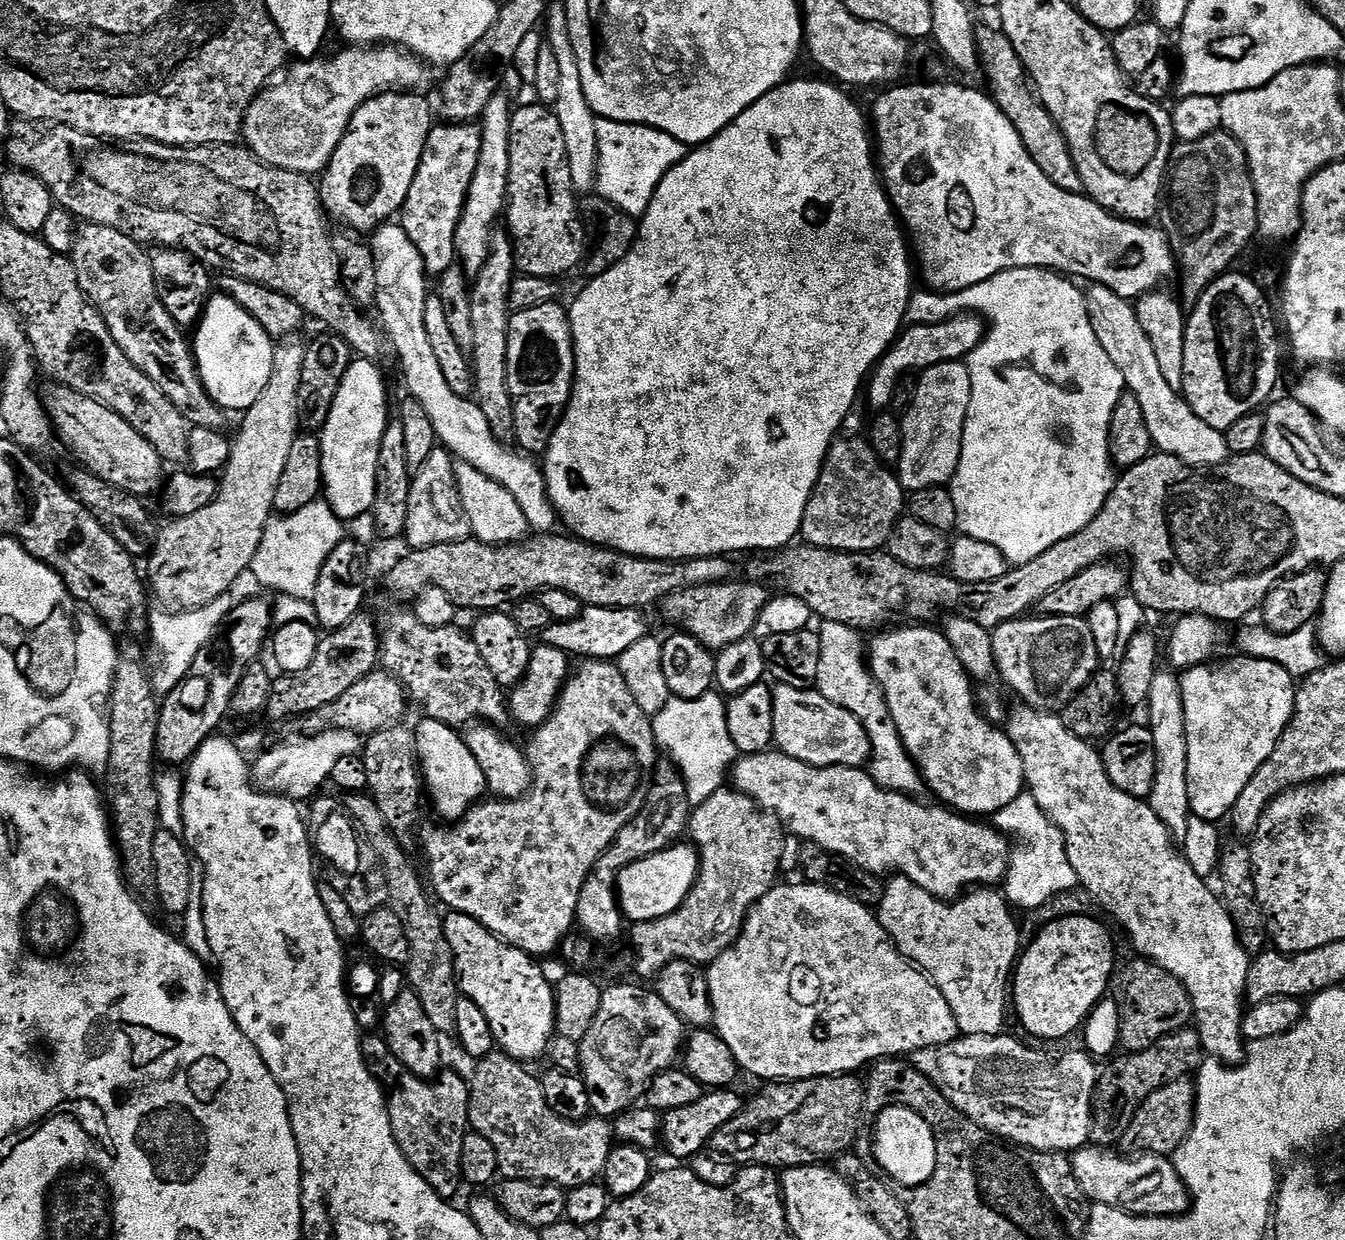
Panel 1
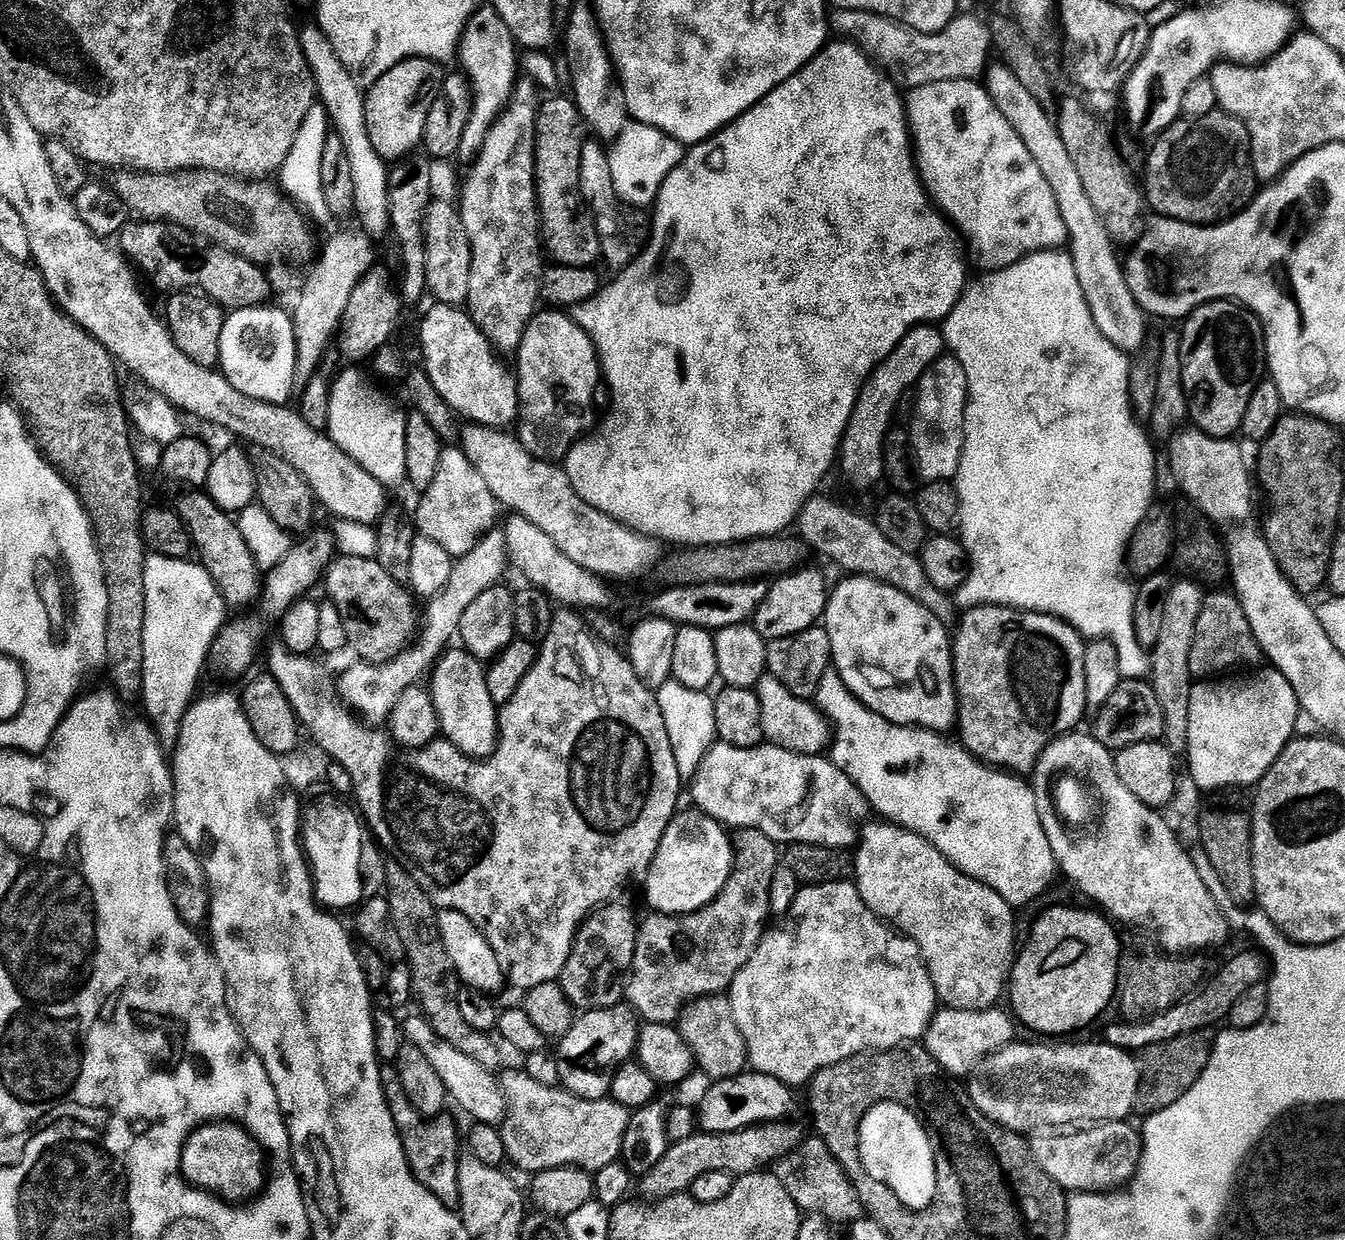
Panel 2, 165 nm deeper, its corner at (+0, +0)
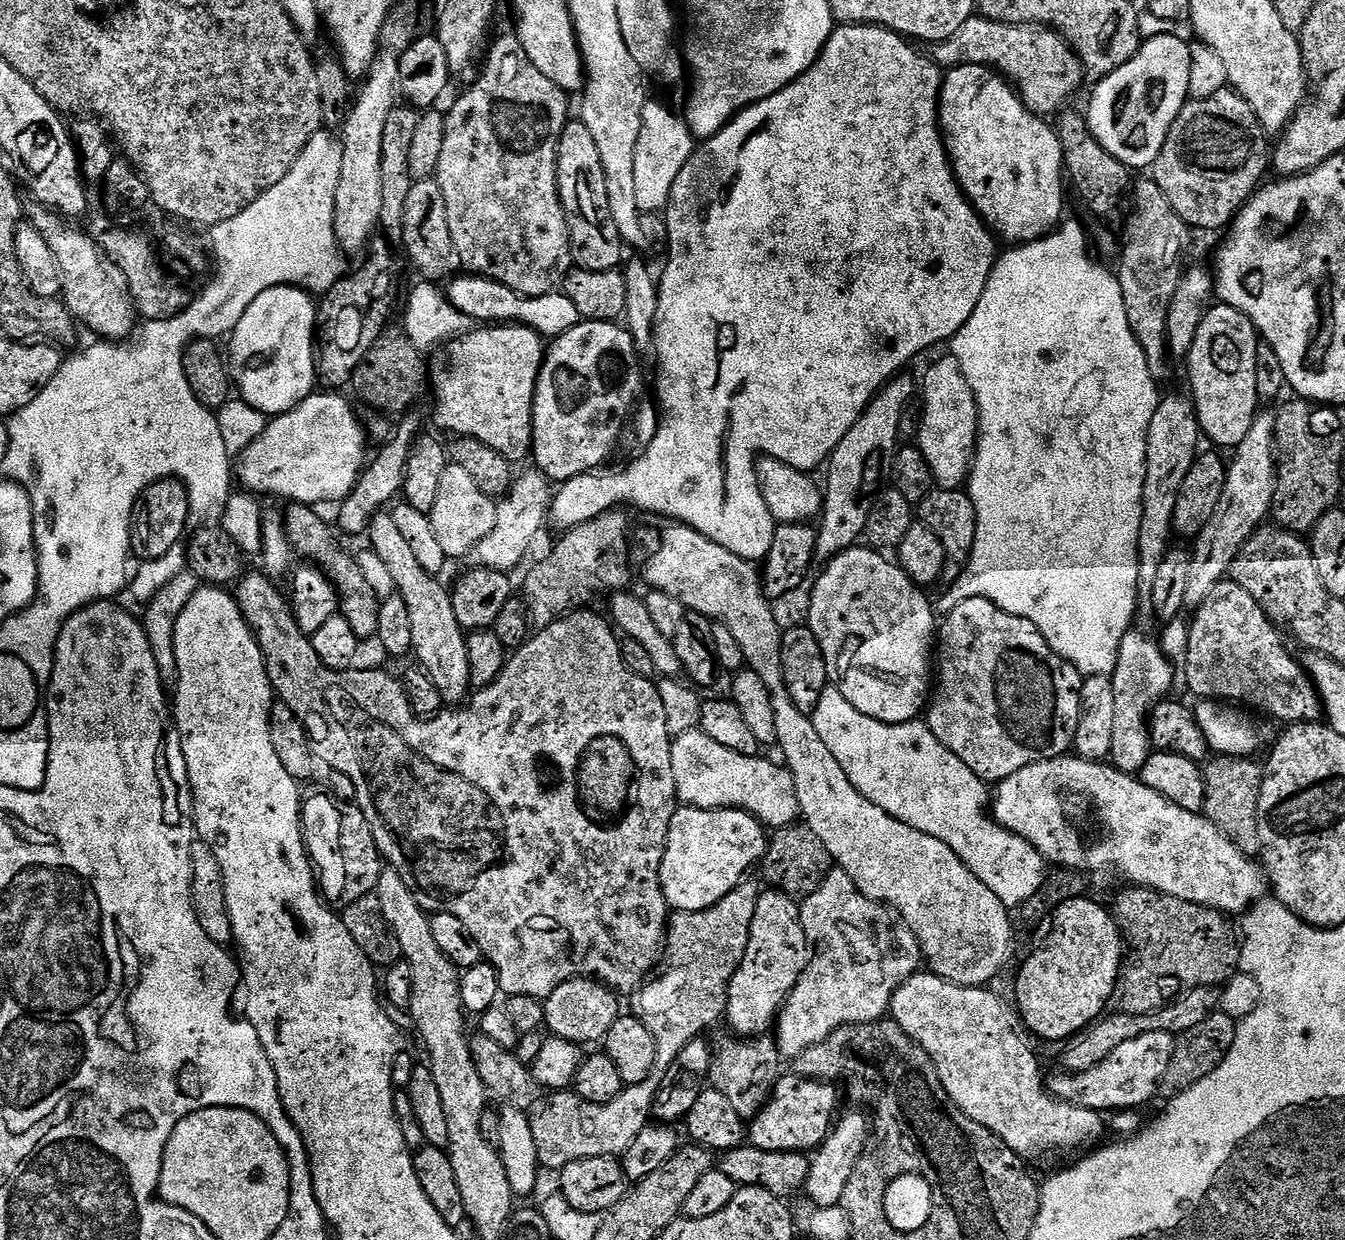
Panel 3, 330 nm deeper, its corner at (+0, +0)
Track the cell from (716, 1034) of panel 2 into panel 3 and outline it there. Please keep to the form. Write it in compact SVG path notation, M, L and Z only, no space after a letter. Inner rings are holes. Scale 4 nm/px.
M768 1034L759 1038L731 1039L715 1045L710 1084L722 1094L726 1094L726 1098L730 1098L730 1103L734 1110L738 1110L738 1114L751 1118L762 1111L772 1089L780 1080L782 1075L780 1046Z

